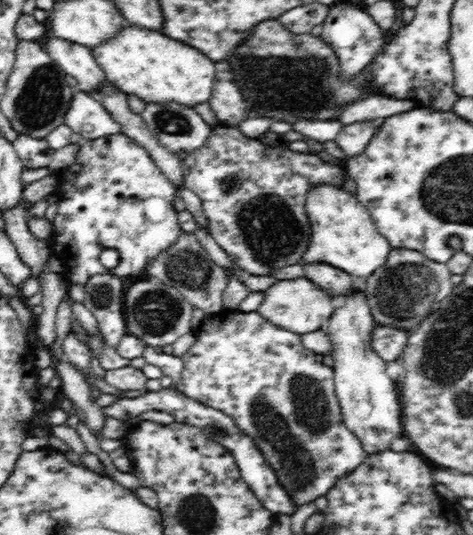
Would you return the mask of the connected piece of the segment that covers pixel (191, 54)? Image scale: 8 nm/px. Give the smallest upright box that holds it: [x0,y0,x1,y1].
[92,23,217,108]

